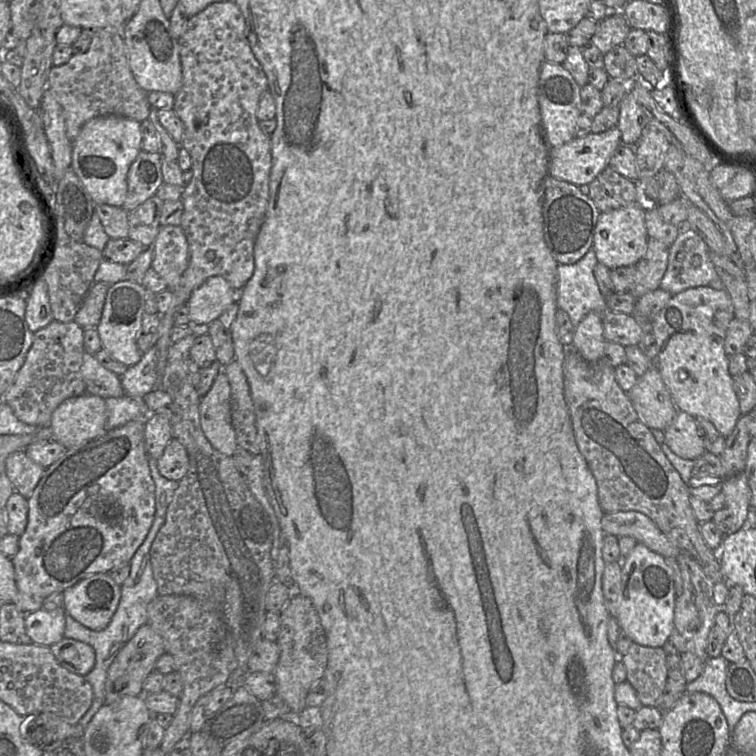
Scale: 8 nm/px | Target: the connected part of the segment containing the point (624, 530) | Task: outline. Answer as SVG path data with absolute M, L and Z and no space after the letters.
M619 511L604 514L602 529L605 534L630 536L648 549L664 558L675 558L681 553L657 525L646 515L637 511Z

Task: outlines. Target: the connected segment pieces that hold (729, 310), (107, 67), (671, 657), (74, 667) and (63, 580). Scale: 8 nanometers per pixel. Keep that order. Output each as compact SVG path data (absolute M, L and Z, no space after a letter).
M707 285L689 288L674 295L649 327L659 346L654 363L678 410L695 418L707 419L725 438L732 433L742 415L724 349L726 332L734 317L734 305L726 289L718 290Z
M122 30L94 31L85 53L73 55L62 66L51 68L47 87L61 105L67 137L71 142L76 139L83 125L92 118L116 115L140 123L149 117L152 108L148 101L148 93L139 86L132 75Z
M670 643L662 646L667 658L668 677L666 686L655 708L666 711L686 692L687 682L680 669L680 654Z
M64 637L48 648L57 662L74 674L85 676L95 665L95 651L84 642Z
M132 420L115 429L107 430L103 435L95 439L66 449L65 453L57 461L45 468L33 493L27 499L28 522L25 531L19 536L18 552L11 558L18 589L18 594L11 603L15 604L24 614L42 609L45 599L54 593L62 593L87 577L98 573L110 573L114 568L129 563L139 546L143 543L155 515L155 484L150 474L148 455L145 451L144 425L145 421Z

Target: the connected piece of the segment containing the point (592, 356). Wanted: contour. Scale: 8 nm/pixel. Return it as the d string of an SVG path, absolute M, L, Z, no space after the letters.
M589 312L575 328L571 348L585 360L595 362L603 356L606 342L602 315Z

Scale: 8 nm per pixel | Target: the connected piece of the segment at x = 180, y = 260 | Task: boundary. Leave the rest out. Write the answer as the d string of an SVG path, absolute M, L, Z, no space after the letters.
M163 225L150 247L154 258L151 267L166 281L167 290L178 286L189 264L189 246L180 226Z

